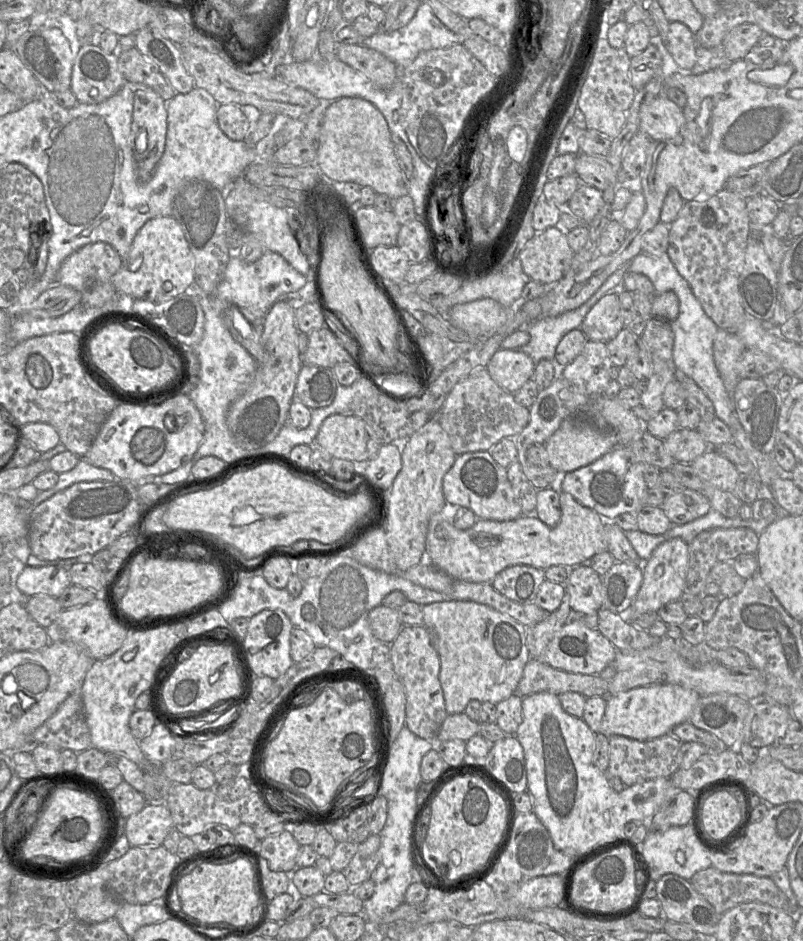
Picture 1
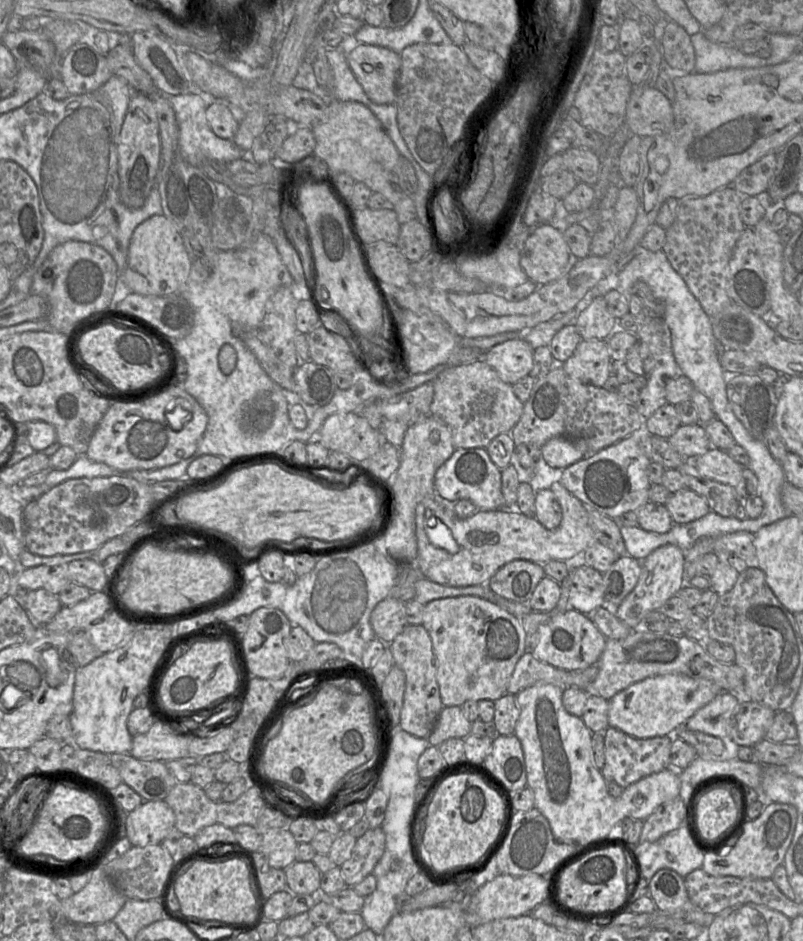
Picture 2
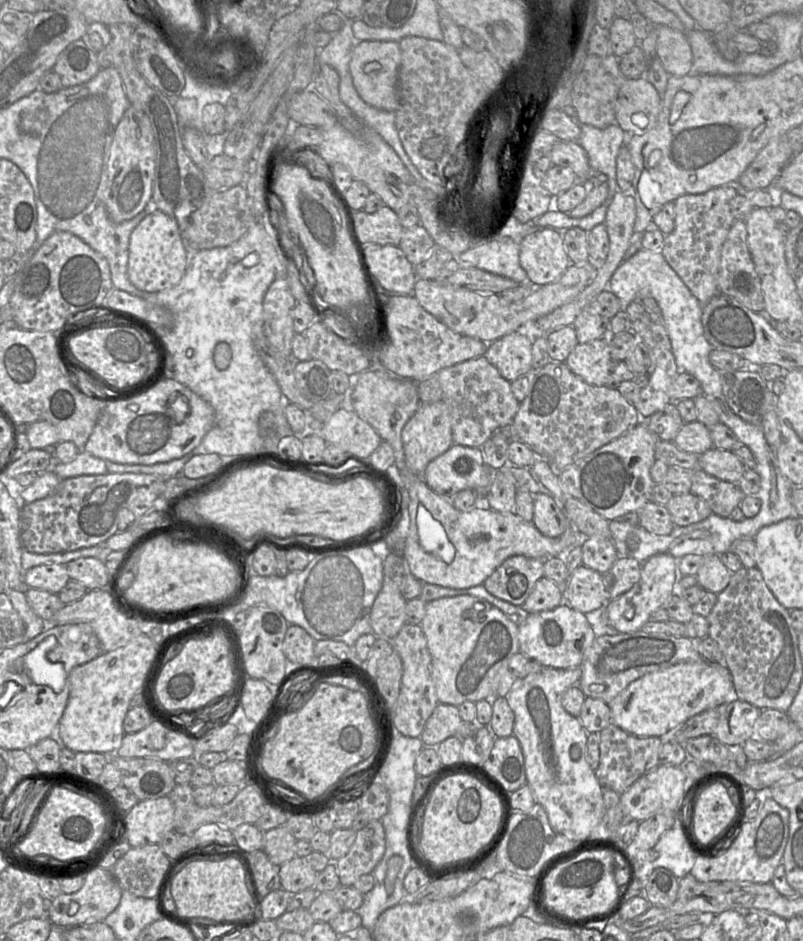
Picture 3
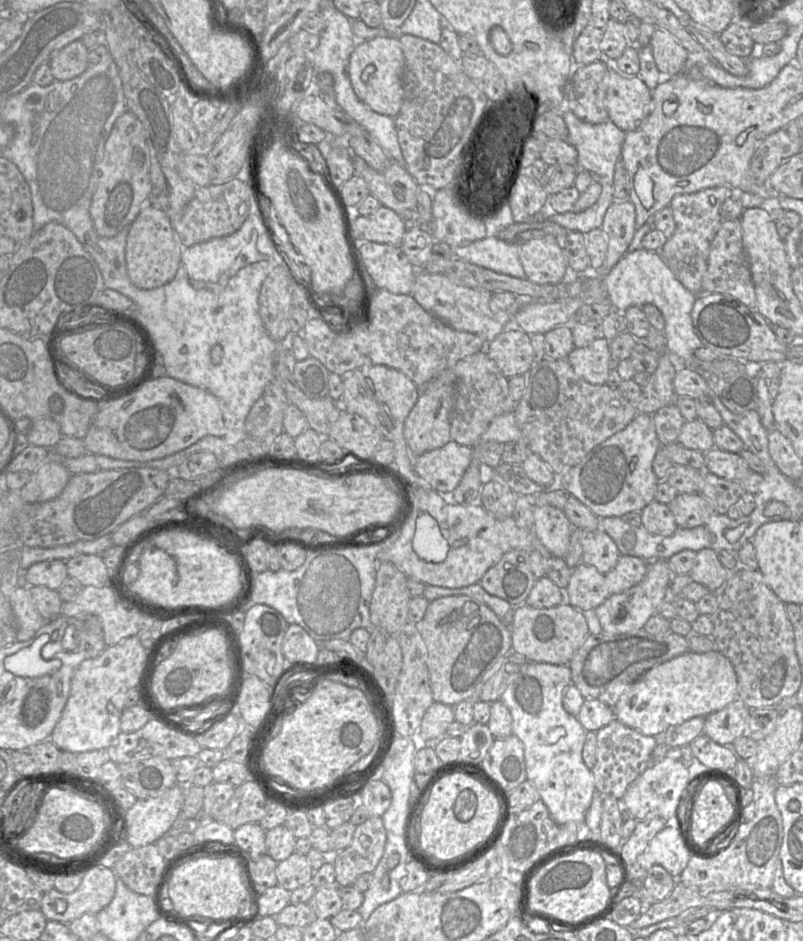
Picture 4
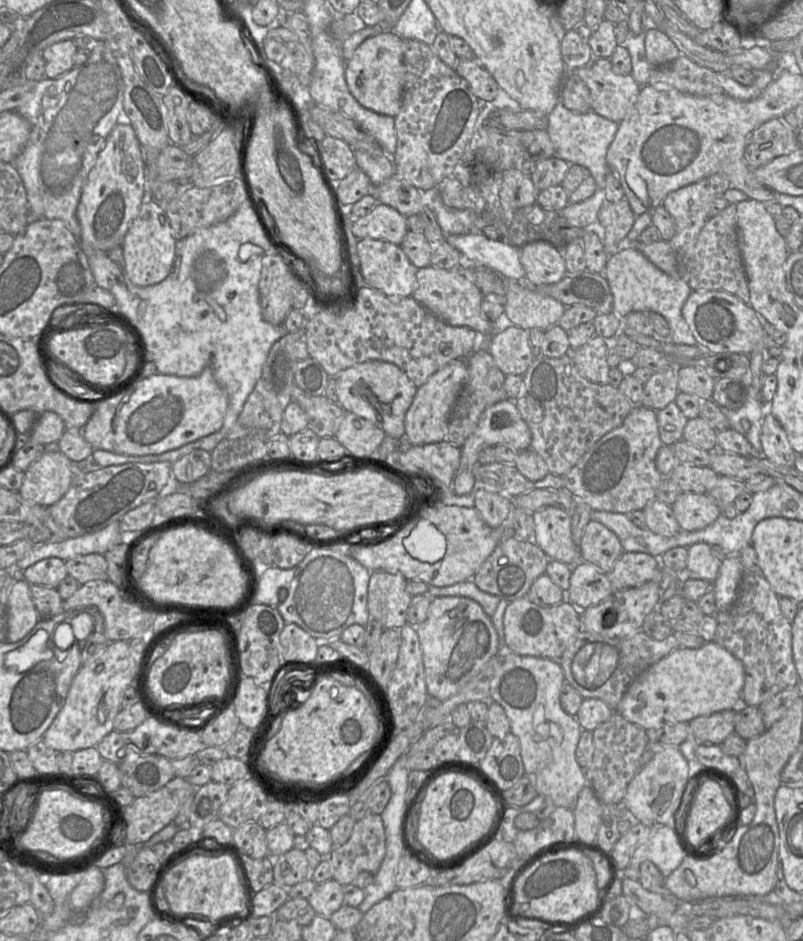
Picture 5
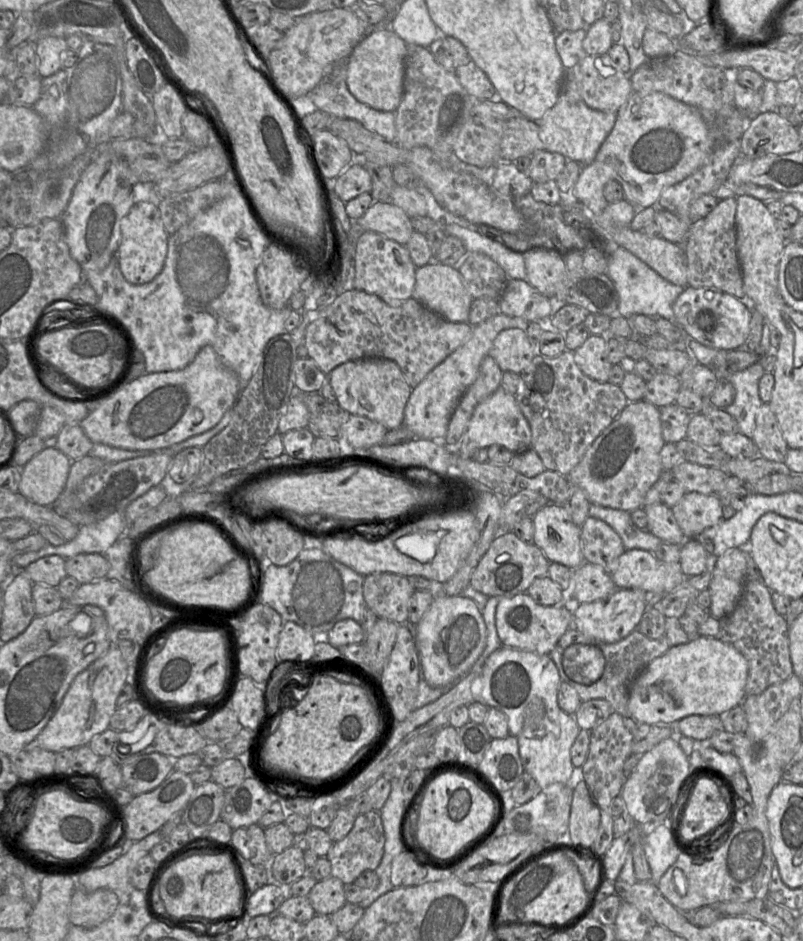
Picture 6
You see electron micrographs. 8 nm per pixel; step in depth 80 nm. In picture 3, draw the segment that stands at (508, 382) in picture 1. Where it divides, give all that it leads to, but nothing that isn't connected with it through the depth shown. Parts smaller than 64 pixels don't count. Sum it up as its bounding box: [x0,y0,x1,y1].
[484,330,532,382]

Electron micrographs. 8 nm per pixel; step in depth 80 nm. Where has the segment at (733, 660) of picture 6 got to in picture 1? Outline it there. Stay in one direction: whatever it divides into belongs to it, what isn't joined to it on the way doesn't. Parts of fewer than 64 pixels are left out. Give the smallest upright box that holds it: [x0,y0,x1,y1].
[601,684,700,741]

